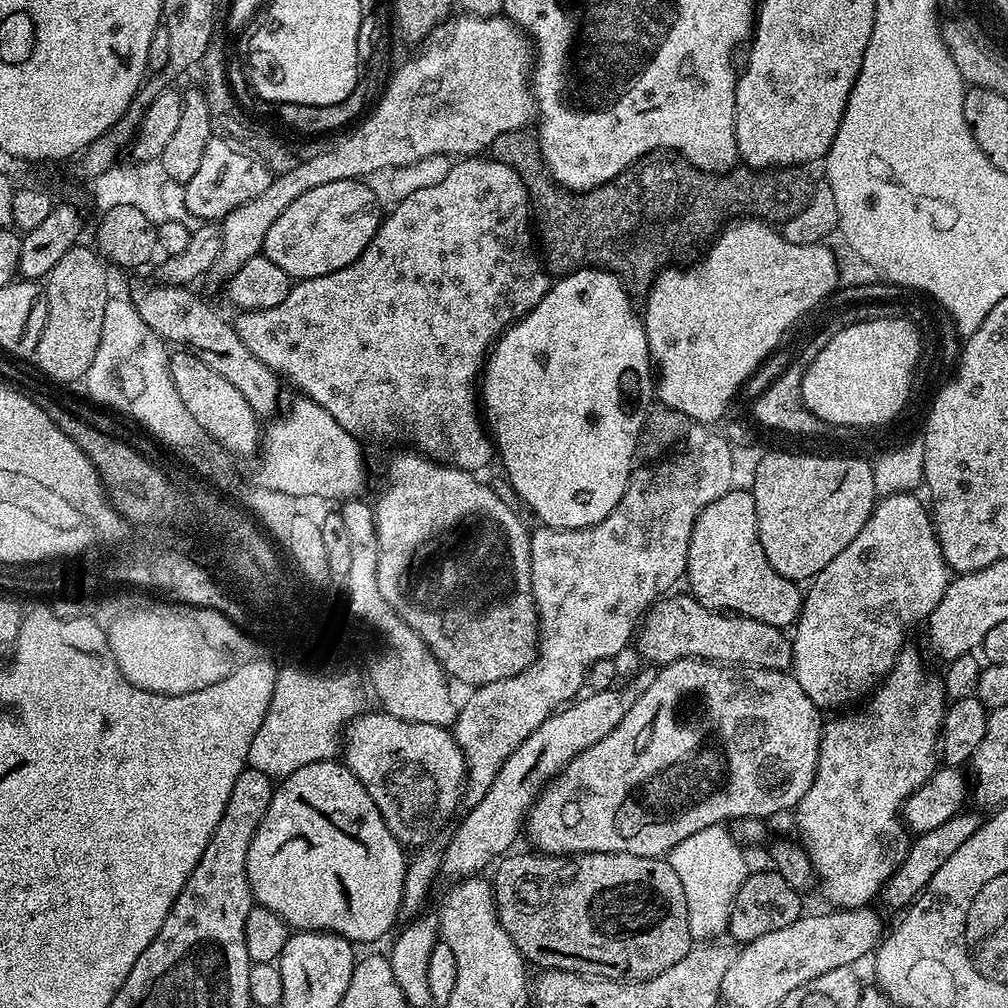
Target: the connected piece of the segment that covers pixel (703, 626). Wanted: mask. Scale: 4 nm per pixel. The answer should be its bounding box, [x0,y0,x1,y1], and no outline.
[638,594,792,672]

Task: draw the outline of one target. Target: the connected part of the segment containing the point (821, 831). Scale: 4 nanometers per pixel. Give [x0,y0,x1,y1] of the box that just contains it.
[794,646,945,910]

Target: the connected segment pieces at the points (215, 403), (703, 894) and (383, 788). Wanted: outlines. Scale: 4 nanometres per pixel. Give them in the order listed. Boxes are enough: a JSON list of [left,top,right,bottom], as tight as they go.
[[169,351,262,457],[667,824,750,942],[342,710,466,850]]

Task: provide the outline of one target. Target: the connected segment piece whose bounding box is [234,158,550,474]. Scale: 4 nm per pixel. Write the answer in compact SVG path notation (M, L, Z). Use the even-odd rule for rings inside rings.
M460 158L452 165L452 169L437 185L428 186L426 189L420 189L410 194L408 197L398 201L396 206L391 209L381 219L380 228L374 234L374 238L370 238L370 246L366 246L366 250L357 258L350 266L346 266L342 270L334 270L330 274L322 274L318 278L310 278L293 283L290 291L286 294L286 298L282 302L278 302L278 306L273 308L253 308L244 310L239 313L240 317L234 320L236 333L242 338L244 345L252 351L254 358L261 360L265 366L276 373L277 376L288 380L297 389L299 395L308 396L318 406L322 406L322 410L326 410L326 414L330 414L338 422L338 426L342 426L352 436L357 438L365 438L364 436L377 436L380 440L412 440L411 447L415 451L437 461L452 465L453 468L461 468L473 474L483 473L483 468L487 466L491 460L494 460L494 441L490 435L489 429L486 427L485 421L482 419L482 408L478 403L478 381L481 379L484 371L484 365L488 358L488 353L492 351L492 345L496 343L496 337L501 336L503 332L521 320L527 312L534 310L534 306L538 306L538 302L542 302L544 295L548 293L550 287L550 273L546 267L545 261L542 259L541 253L538 251L537 245L534 243L534 224L530 219L530 207L526 186L522 182L522 178L517 174L509 164L503 164L491 158Z

